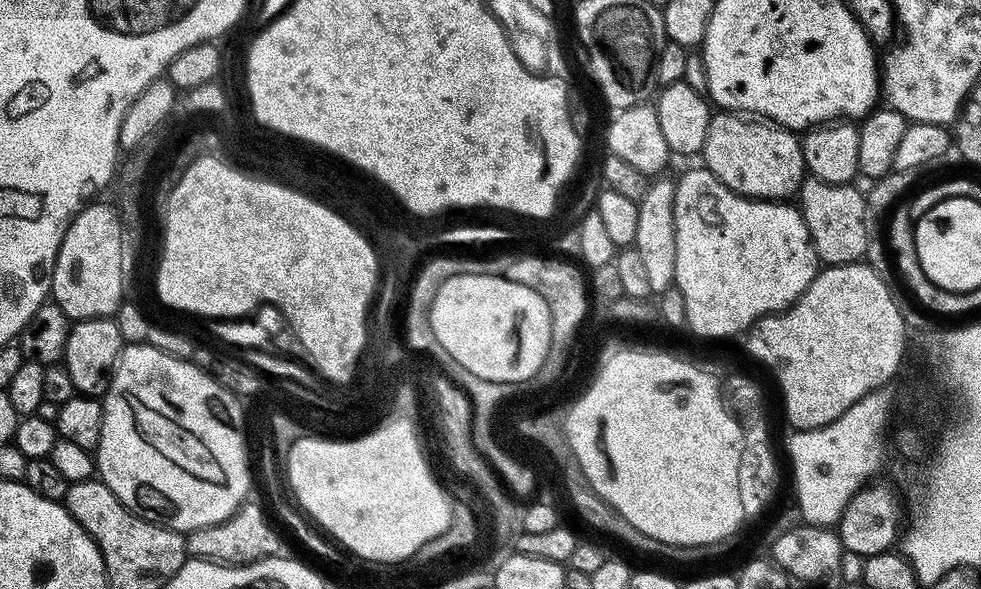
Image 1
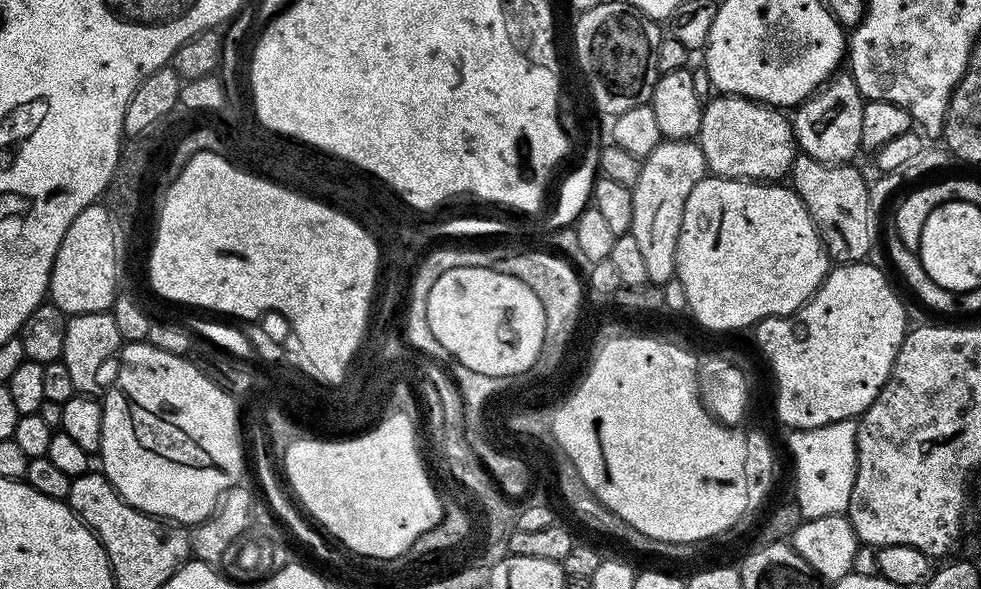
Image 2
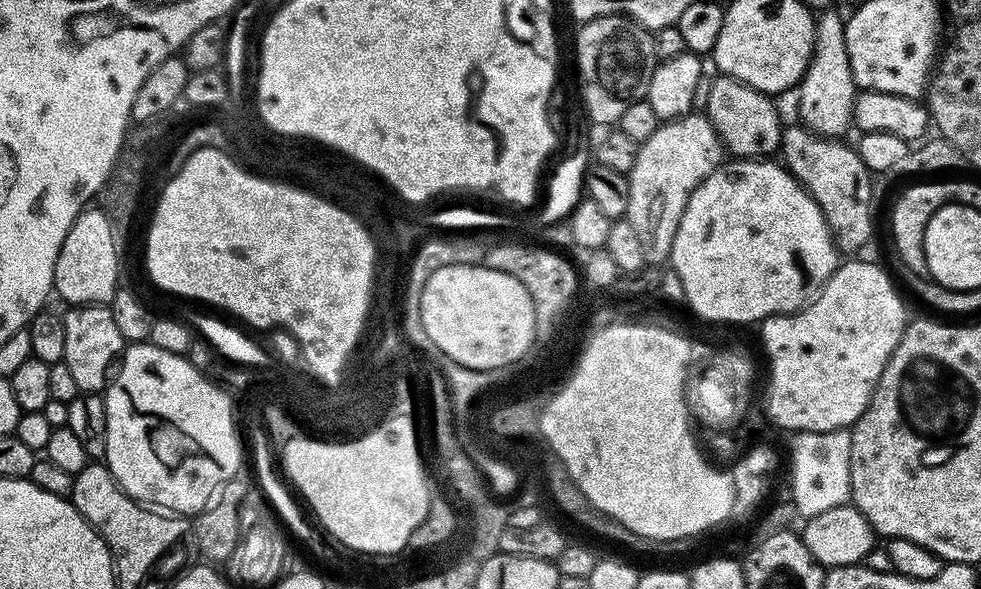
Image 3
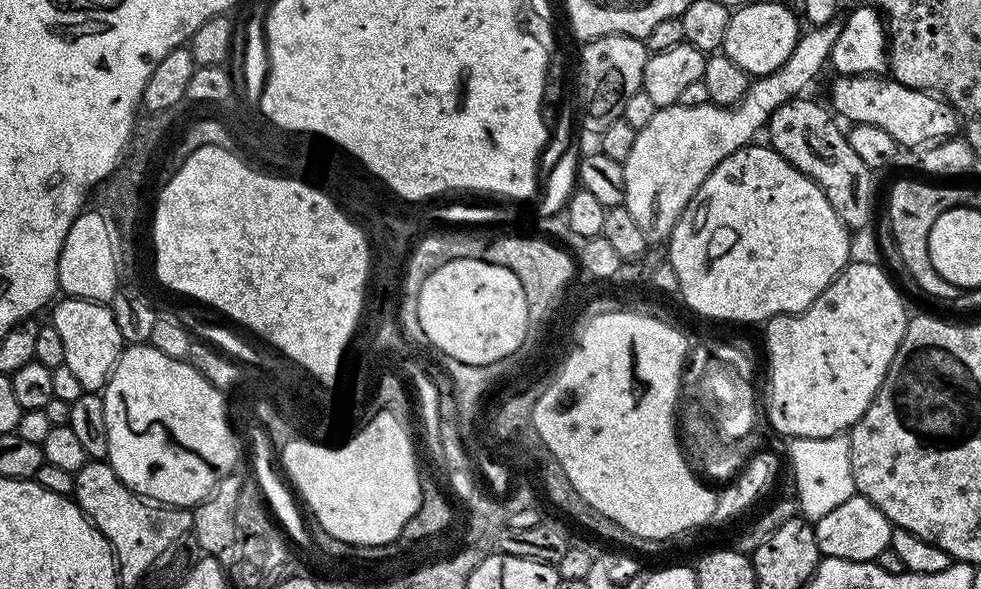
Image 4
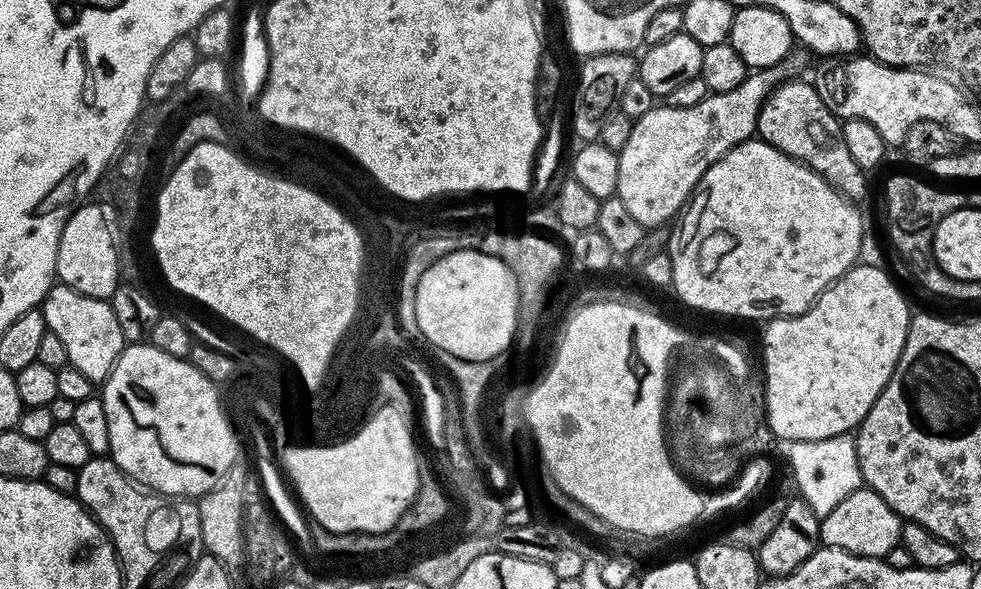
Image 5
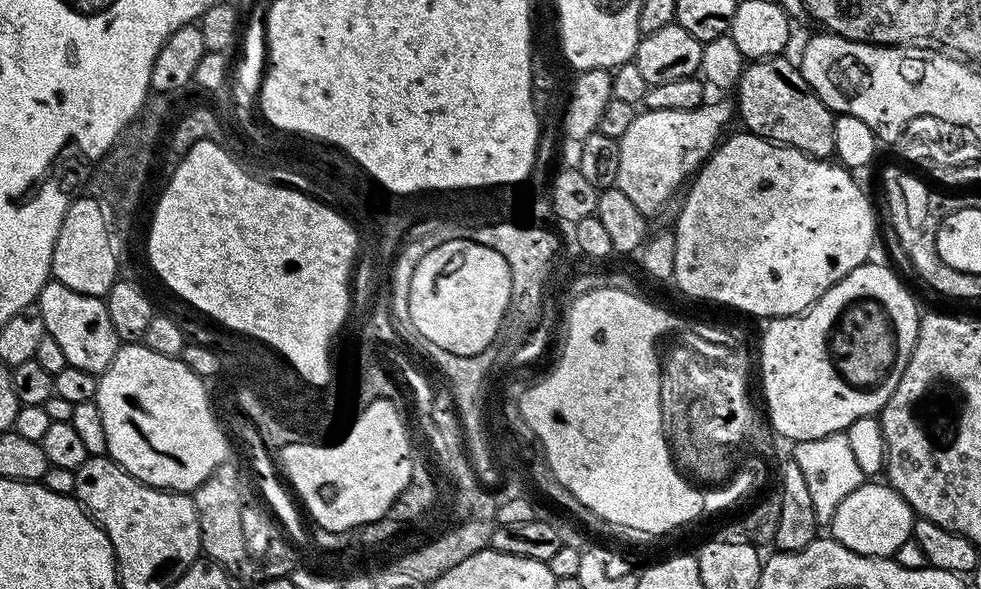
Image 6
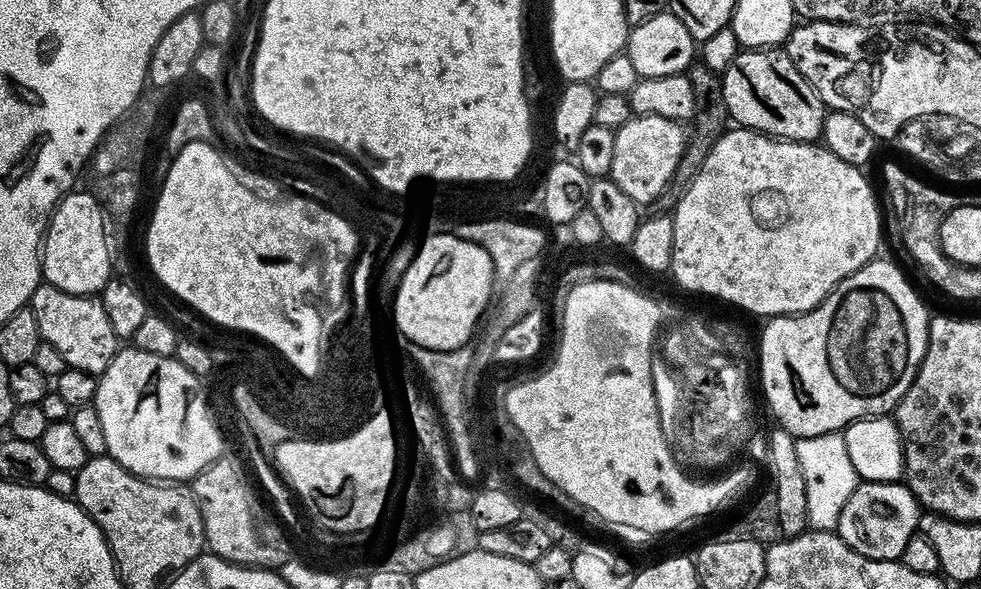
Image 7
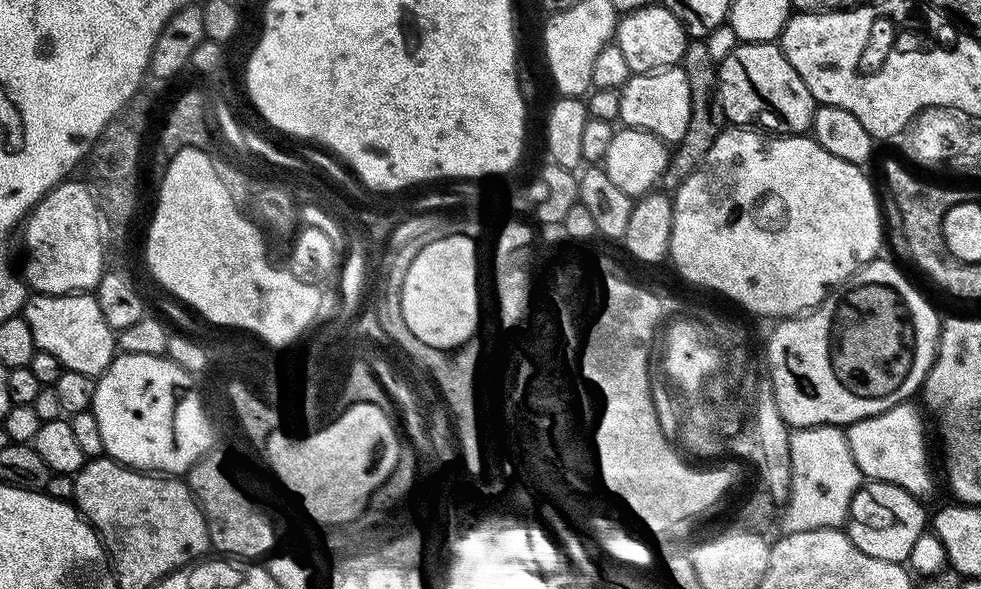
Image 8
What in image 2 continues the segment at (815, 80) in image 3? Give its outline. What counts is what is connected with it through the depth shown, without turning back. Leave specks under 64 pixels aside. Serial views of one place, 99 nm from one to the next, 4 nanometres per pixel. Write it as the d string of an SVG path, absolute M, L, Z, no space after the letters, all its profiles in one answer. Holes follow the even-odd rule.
M840 72L827 84L823 85L815 95L805 100L792 114L790 123L792 135L796 140L797 149L805 156L815 160L822 160L826 164L835 165L839 163L851 163L854 156L861 151L862 136L862 110L865 100L857 88L851 73Z

